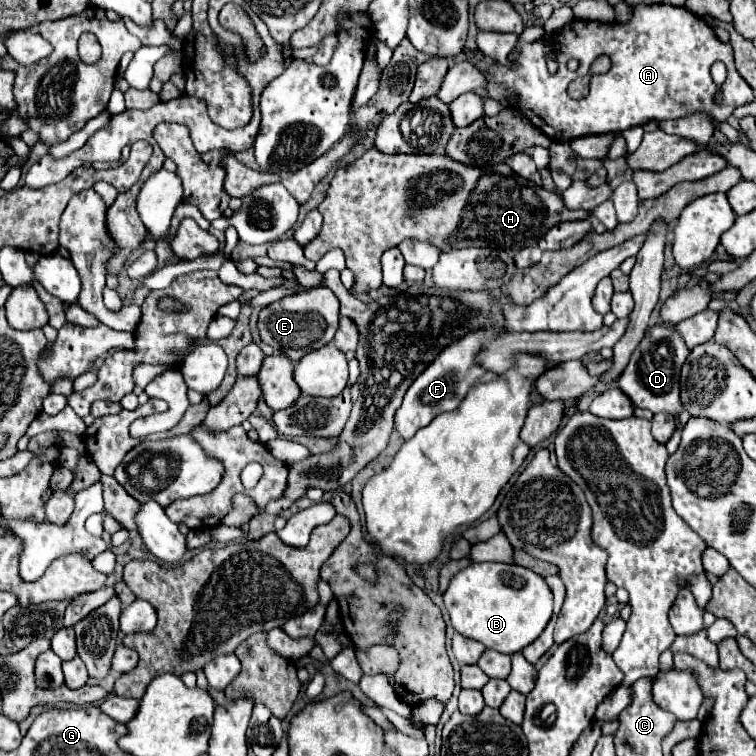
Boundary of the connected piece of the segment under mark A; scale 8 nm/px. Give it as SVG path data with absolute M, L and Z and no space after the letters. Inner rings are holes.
M633 5L631 19L625 25L611 23L593 23L593 21L581 21L573 19L565 27L561 27L553 37L553 47L545 45L543 41L533 43L521 43L517 41L519 57L513 59L515 67L507 67L501 63L493 63L485 69L485 91L491 99L499 101L501 109L515 109L519 115L523 115L527 121L531 121L541 133L545 133L551 141L571 141L583 135L597 135L597 133L617 133L625 131L637 125L645 125L649 121L663 121L663 119L679 119L685 115L691 115L695 111L705 111L717 121L727 121L727 117L745 103L751 103L753 89L745 83L745 79L737 73L733 63L733 49L729 43L721 43L713 31L713 27L703 19L687 11L685 7L675 5ZM549 53L555 53L555 61L559 63L559 69L555 75L549 75L547 71L547 57ZM607 55L611 59L611 69L605 75L593 75L589 95L575 101L567 95L567 85L577 79L585 77L589 73L591 63L599 57ZM579 59L579 69L569 71L567 61ZM715 61L723 61L727 67L727 79L721 87L717 87L711 79L711 65ZM721 91L721 99L717 101L715 95Z

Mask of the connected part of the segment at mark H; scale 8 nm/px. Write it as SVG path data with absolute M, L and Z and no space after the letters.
M369 149L357 161L347 167L339 167L323 203L319 205L323 215L323 227L319 235L305 245L305 257L319 261L329 249L339 247L347 257L347 267L355 273L355 293L365 293L381 287L381 255L397 247L403 239L421 239L437 245L441 251L459 247L499 247L499 249L521 249L537 245L537 241L557 223L591 219L593 213L587 209L567 209L563 197L555 191L547 191L529 179L517 175L509 165L495 165L489 175L481 169L461 165L447 155L385 155L377 149Z

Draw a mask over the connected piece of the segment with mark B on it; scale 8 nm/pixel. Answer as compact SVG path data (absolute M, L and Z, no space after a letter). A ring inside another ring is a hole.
M473 563L459 571L443 593L443 601L457 633L505 655L533 643L553 615L553 593L545 579L525 567L505 563Z

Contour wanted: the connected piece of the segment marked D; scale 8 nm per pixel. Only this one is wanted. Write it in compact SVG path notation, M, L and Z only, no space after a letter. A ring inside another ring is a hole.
M657 323L645 333L641 343L633 351L629 365L625 367L623 375L617 381L621 391L633 401L635 407L649 409L653 413L663 411L663 413L669 413L675 417L677 429L675 429L673 437L665 443L669 453L675 453L679 447L679 441L681 441L681 423L677 419L679 413L683 411L681 399L679 399L679 373L681 373L681 367L683 367L687 355L689 355L689 349L687 349L685 341L681 341L681 335L675 331L675 325Z

